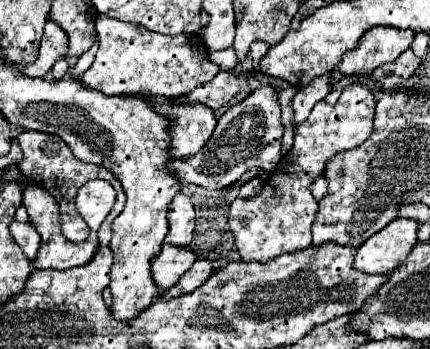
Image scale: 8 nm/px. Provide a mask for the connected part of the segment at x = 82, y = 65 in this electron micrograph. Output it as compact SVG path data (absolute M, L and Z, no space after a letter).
M98 39L94 43L94 46L79 57L74 69L72 70L72 77L78 79L88 68L91 66L95 59L96 52L98 50Z

